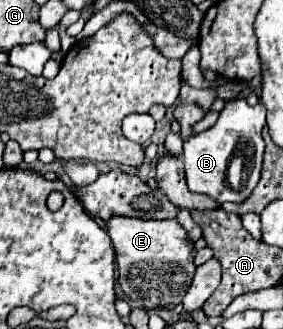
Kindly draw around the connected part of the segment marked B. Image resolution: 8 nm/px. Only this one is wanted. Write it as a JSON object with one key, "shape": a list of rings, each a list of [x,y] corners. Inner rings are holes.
{"shape":[[[236,97],[226,103],[222,109],[218,121],[206,129],[204,133],[192,135],[188,141],[184,141],[184,169],[186,169],[186,181],[188,189],[192,193],[204,193],[220,203],[224,201],[234,201],[240,203],[244,197],[252,193],[260,179],[260,167],[262,167],[262,153],[264,153],[264,141],[262,141],[262,127],[266,125],[266,107],[262,103],[258,105],[248,105],[244,97]],[[238,143],[252,143],[252,153],[242,151],[242,181],[236,187],[228,179],[228,167],[230,161],[236,155]]]}

